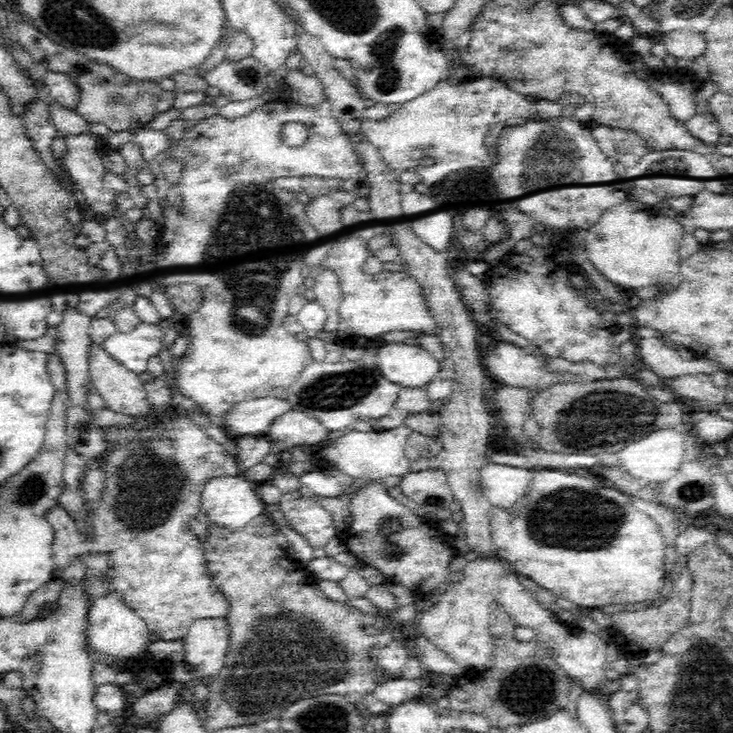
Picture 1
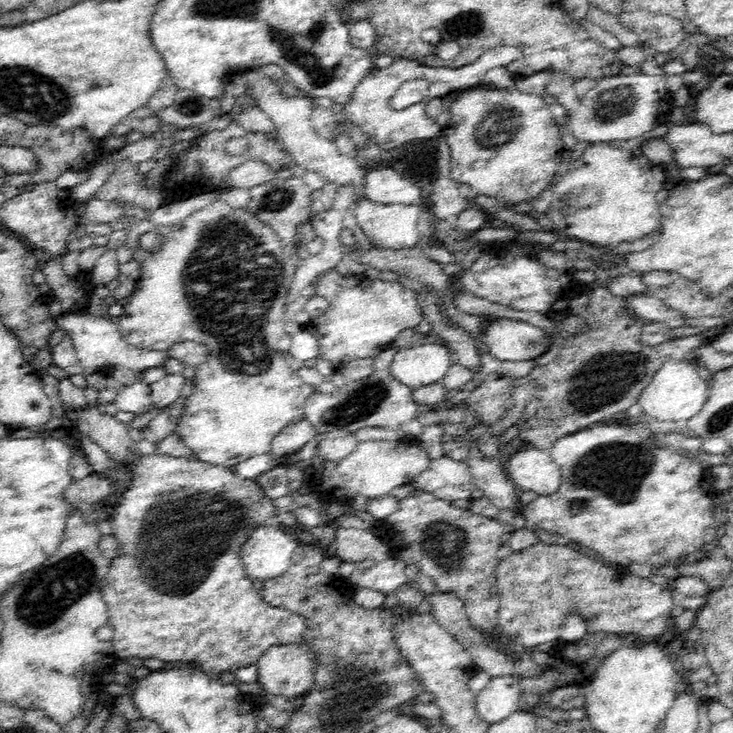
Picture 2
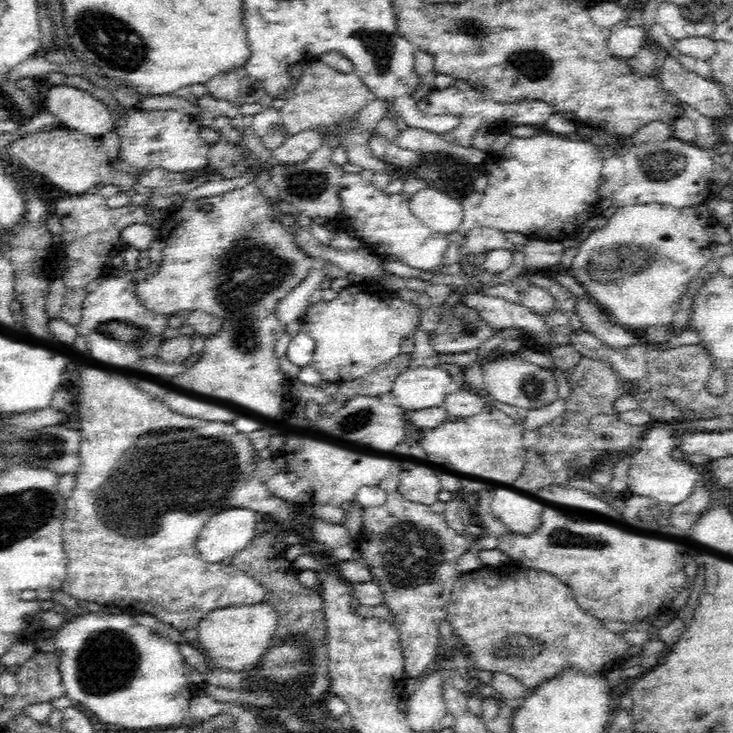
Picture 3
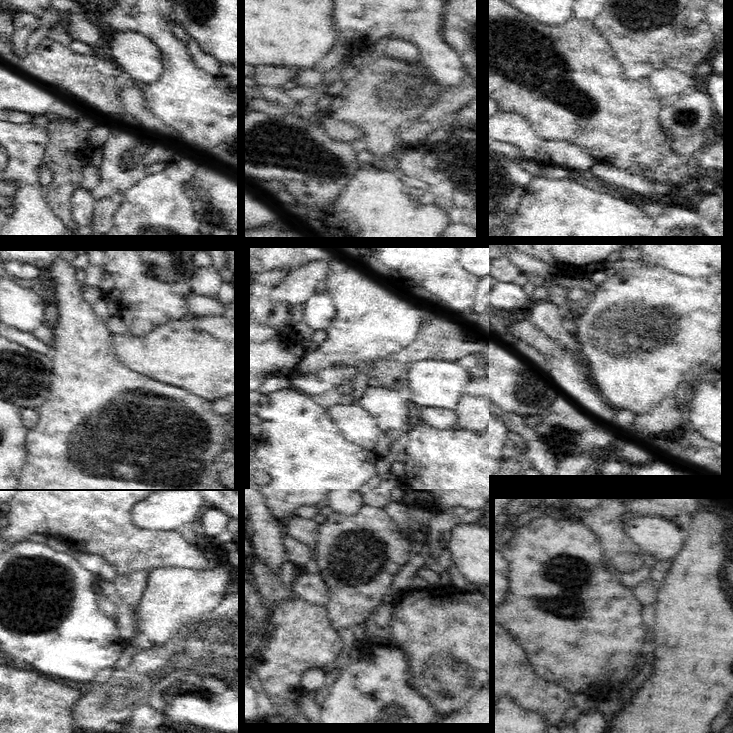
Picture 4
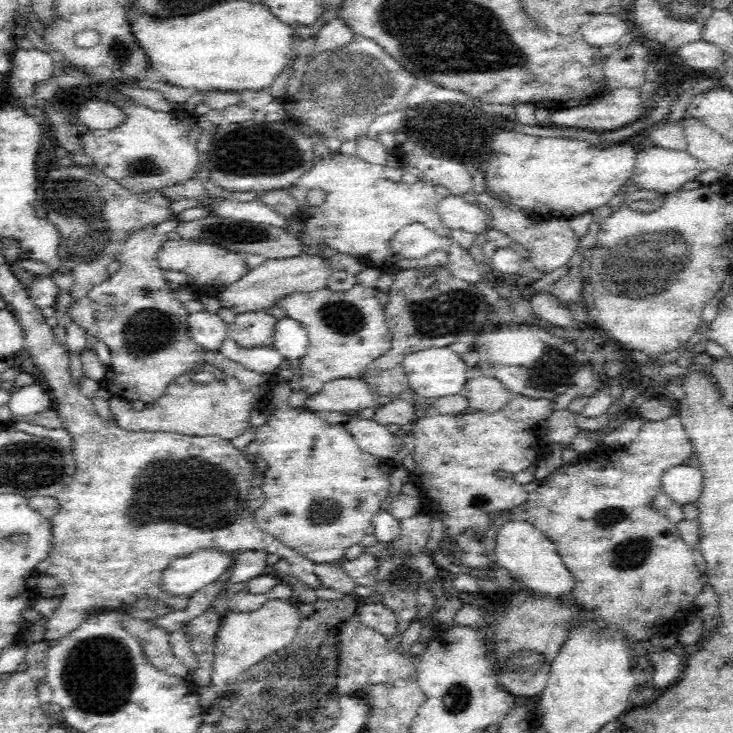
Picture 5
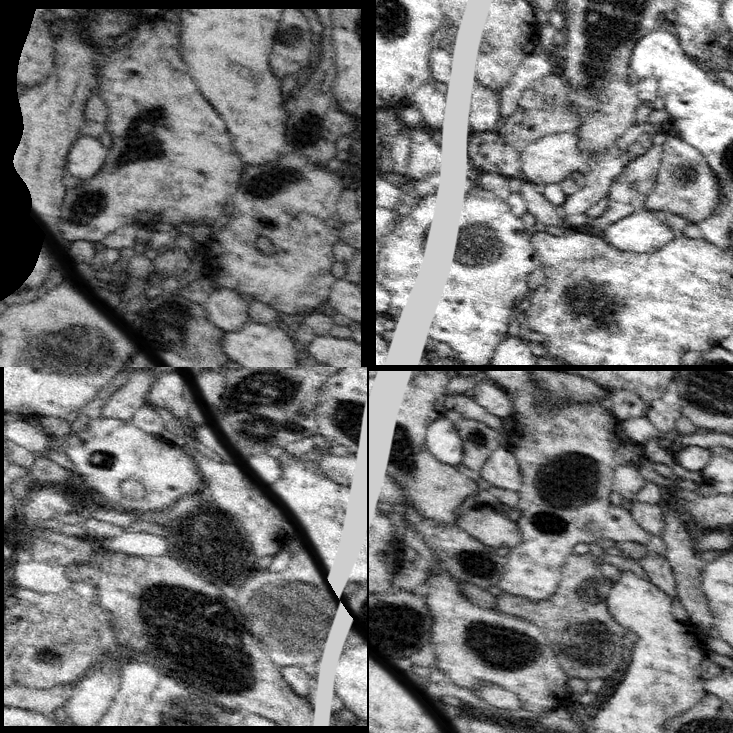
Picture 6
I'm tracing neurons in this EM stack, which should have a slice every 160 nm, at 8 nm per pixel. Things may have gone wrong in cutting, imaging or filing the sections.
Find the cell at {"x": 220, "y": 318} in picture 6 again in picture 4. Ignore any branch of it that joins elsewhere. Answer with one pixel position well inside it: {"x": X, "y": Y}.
{"x": 479, "y": 414}

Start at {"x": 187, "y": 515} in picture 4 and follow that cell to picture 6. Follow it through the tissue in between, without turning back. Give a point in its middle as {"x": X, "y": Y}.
{"x": 641, "y": 230}

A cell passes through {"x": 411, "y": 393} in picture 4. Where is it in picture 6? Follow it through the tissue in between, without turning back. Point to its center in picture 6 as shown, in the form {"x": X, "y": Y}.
{"x": 266, "y": 353}

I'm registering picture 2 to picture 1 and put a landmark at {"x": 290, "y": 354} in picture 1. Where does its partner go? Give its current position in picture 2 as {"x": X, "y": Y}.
{"x": 294, "y": 381}

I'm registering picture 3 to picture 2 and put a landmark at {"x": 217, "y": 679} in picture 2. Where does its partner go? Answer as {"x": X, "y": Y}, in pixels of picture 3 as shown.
{"x": 154, "y": 632}

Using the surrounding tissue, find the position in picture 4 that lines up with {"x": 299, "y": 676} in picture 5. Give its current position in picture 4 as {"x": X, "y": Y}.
{"x": 224, "y": 646}

